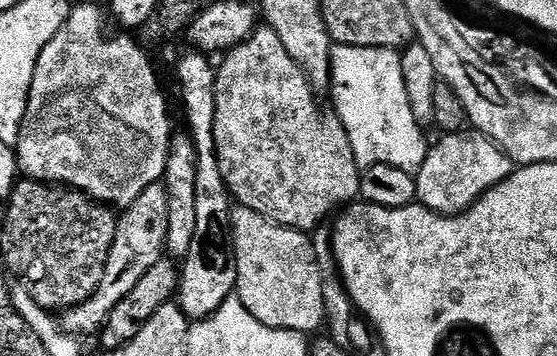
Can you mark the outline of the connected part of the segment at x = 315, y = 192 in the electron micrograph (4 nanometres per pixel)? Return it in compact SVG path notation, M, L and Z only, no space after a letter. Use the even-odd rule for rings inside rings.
M266 27L256 28L251 37L245 39L245 43L241 43L238 47L232 49L230 53L222 58L222 61L223 66L221 64L218 66L215 75L217 79L215 150L217 151L217 159L221 167L221 175L225 179L227 190L231 192L232 198L238 204L265 215L270 221L284 225L286 229L301 229L304 231L314 230L320 223L326 222L323 220L327 216L330 218L336 211L350 206L359 197L359 179L361 176L359 164L353 155L353 143L349 143L349 135L345 131L345 127L338 115L334 111L327 110L326 113L315 102L317 100L315 90L308 83L306 75L301 71L301 67L297 67L297 63L293 63L293 59L289 59L289 51L285 51L285 46L281 43L281 39L277 39L275 32Z

